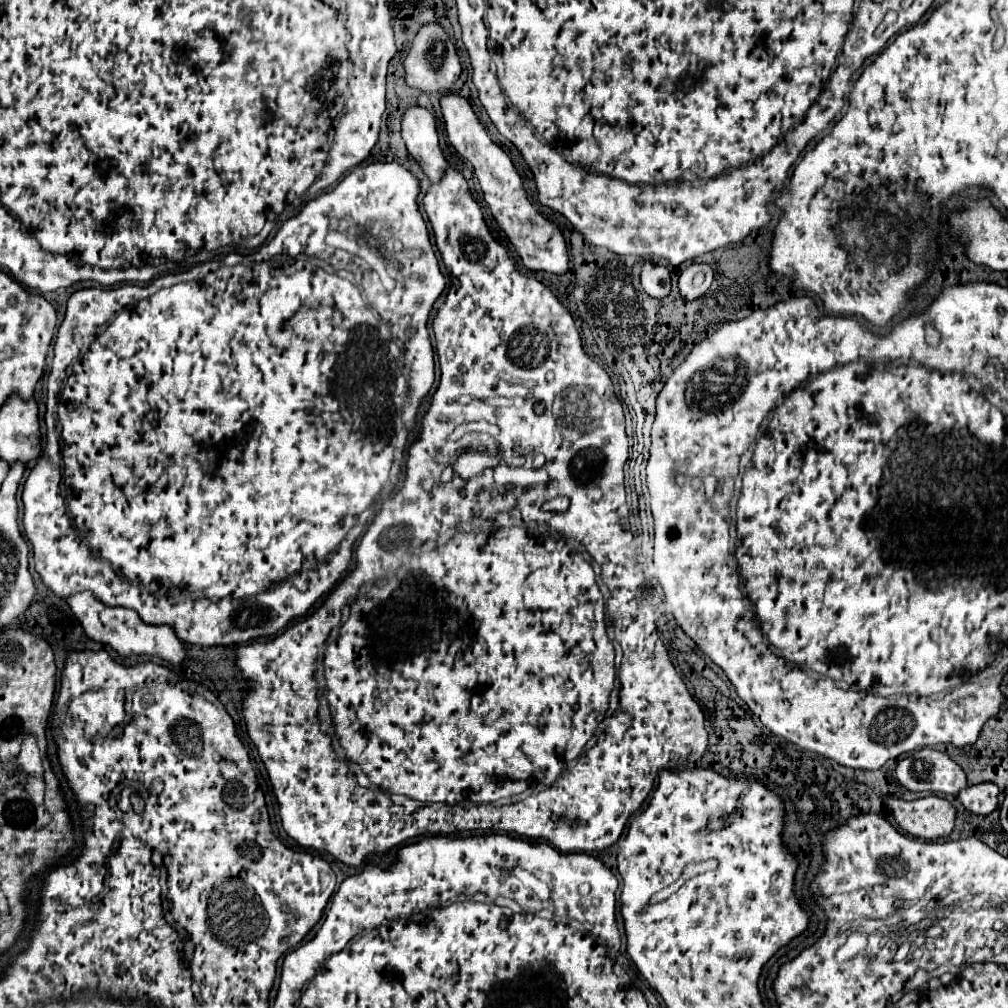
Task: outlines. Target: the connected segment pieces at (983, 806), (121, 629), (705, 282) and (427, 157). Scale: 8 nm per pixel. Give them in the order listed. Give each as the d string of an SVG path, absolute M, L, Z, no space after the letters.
M978 783L958 793L964 809L976 815L988 815L998 807L998 787L994 783Z
M88 591L72 595L68 599L68 605L70 605L72 613L78 617L78 621L82 623L86 635L90 639L98 641L98 643L110 645L118 655L124 655L124 657L130 657L130 655L158 655L160 659L164 659L164 661L168 661L176 667L180 667L188 659L188 649L178 639L178 635L174 635L172 627L148 625L132 609L106 607Z
M692 263L680 273L678 289L680 289L682 299L694 301L708 291L710 283L712 283L712 269L704 263Z
M418 105L408 107L402 117L402 139L430 183L438 183L448 169L448 161L438 145L434 115Z

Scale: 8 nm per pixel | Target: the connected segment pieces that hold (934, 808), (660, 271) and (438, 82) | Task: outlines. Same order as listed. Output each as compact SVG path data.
M930 795L916 801L886 799L886 803L892 807L896 823L912 837L930 841L952 833L956 811L942 797Z
M644 263L640 283L650 297L662 299L670 293L670 271L658 263Z
M430 23L426 27L422 27L408 51L408 57L404 59L404 69L406 69L406 83L412 89L420 89L420 91L440 91L440 93L448 93L452 91L454 83L460 77L460 59L456 55L456 47L452 41L446 39L448 35L444 33L444 29L438 23Z

